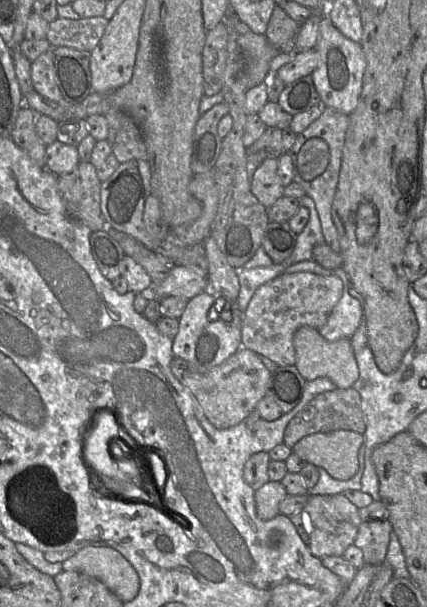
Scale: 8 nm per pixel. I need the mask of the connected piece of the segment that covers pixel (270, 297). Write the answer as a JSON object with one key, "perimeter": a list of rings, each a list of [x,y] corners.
{"perimeter":[[[310,272],[282,274],[261,285],[242,312],[242,347],[264,355],[278,366],[295,365],[293,335],[301,326],[322,327],[342,296],[343,283],[335,275]]]}

